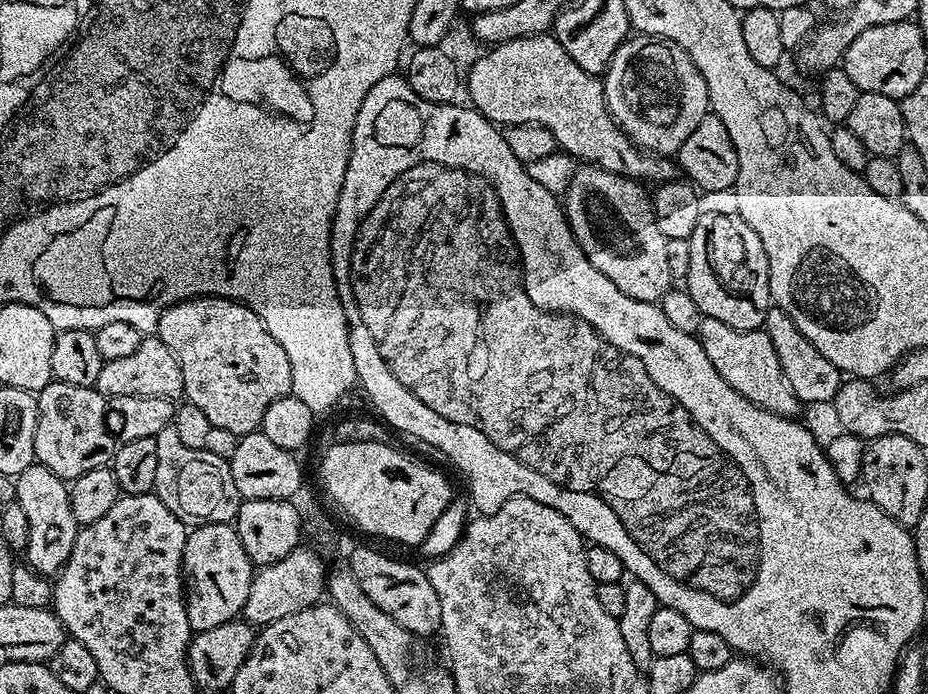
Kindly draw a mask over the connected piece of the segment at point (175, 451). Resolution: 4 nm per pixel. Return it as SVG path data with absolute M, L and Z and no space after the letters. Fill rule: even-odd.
M172 423L156 435L158 442L158 470L154 474L154 495L186 526L201 528L204 524L232 524L236 519L242 498L238 494L238 486L234 486L234 474L231 463L218 454L210 454L205 448L191 448L178 438L178 430Z

